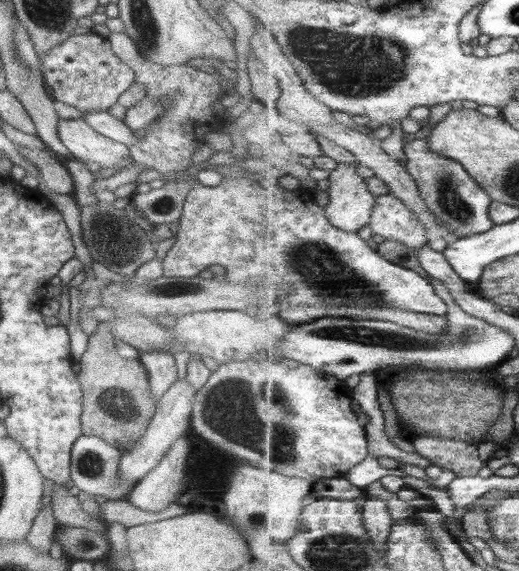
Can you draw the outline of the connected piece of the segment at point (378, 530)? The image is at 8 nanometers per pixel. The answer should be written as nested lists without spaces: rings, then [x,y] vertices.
[[[365,494],[362,511],[365,527],[369,530],[375,547],[383,553],[387,549],[387,542],[393,525],[388,504],[384,500]]]

